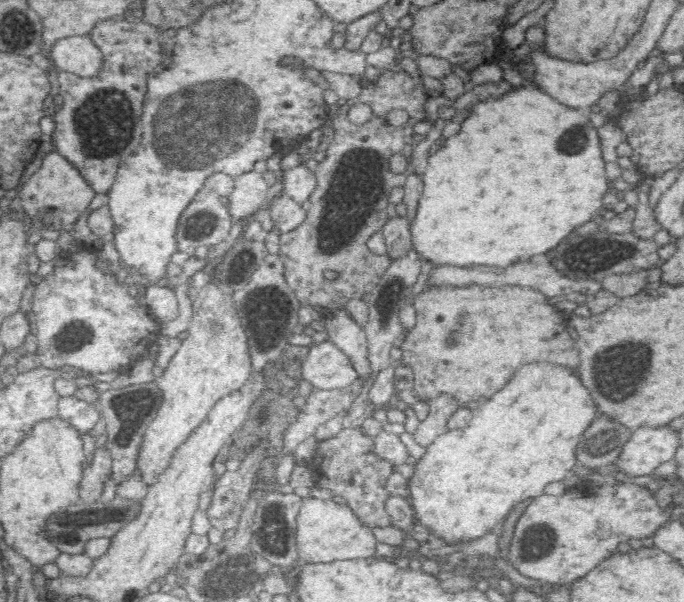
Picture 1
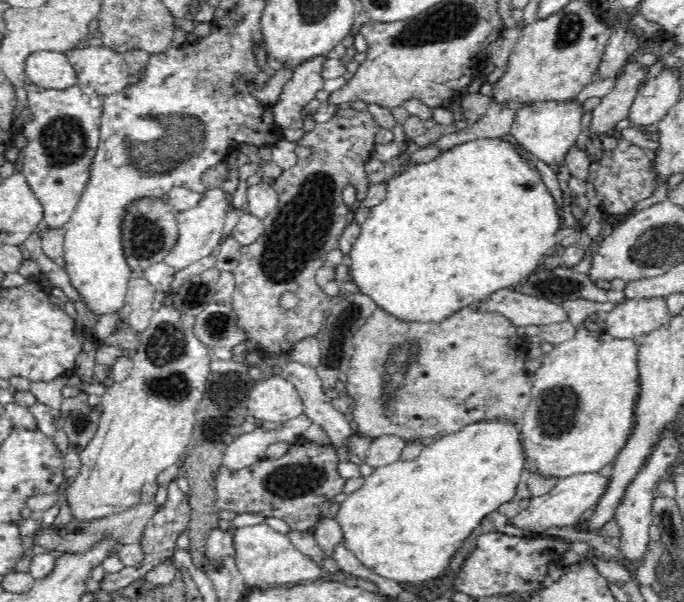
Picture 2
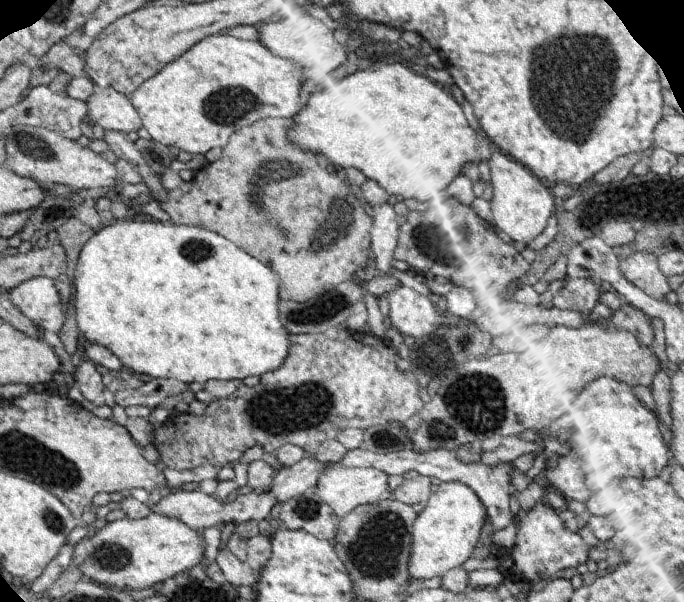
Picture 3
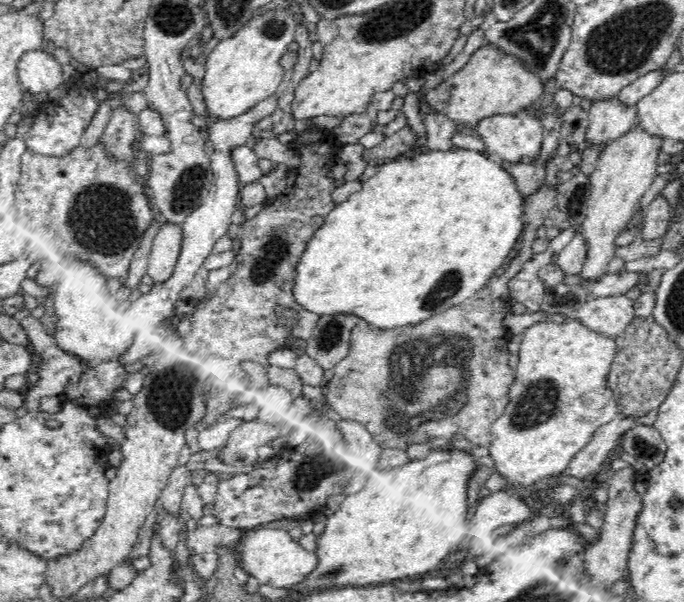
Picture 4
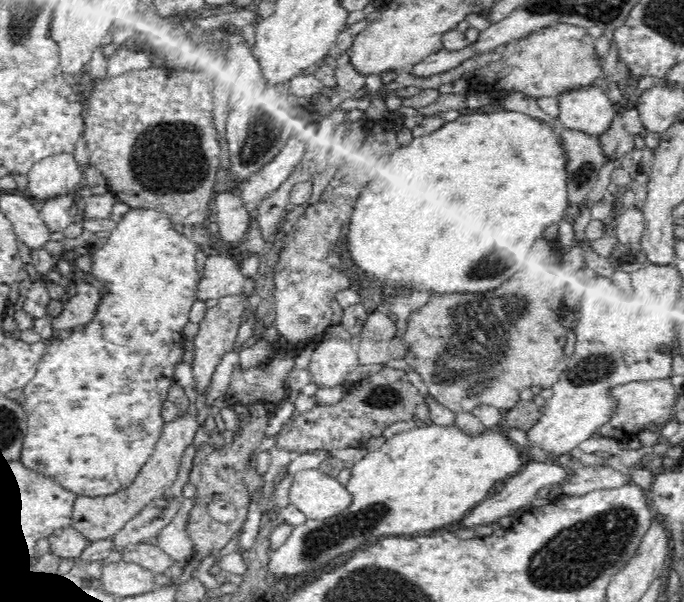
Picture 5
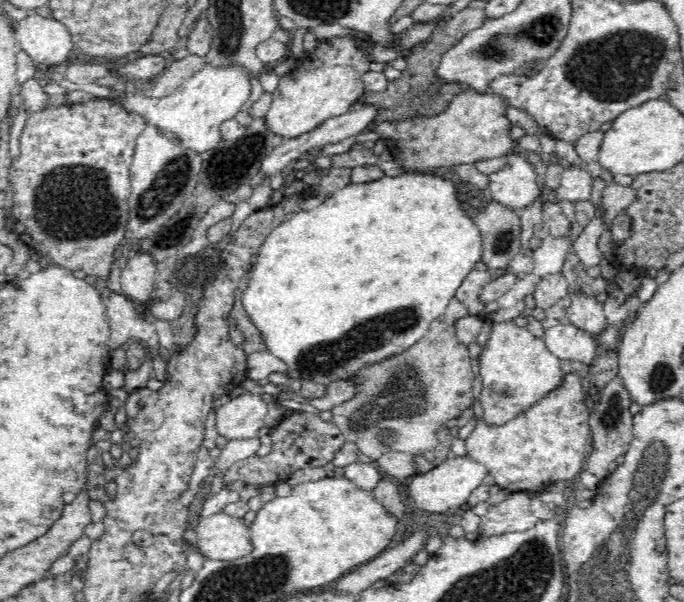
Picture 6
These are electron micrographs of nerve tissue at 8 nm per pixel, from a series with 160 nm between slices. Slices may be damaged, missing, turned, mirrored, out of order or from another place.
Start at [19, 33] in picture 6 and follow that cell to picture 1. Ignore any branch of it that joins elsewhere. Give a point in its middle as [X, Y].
[80, 57]

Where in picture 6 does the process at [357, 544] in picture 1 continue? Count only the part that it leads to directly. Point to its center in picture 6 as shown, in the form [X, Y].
[220, 537]

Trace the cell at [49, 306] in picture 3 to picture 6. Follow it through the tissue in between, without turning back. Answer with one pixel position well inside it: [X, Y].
[516, 186]

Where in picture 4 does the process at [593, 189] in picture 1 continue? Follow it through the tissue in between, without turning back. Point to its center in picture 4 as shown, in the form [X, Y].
[425, 233]

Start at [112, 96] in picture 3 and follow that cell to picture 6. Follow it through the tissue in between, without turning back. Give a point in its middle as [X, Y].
[566, 342]

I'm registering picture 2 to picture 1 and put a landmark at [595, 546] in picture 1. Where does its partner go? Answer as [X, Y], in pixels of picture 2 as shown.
[548, 586]

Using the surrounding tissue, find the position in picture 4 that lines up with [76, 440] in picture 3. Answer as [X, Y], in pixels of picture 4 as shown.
[400, 64]

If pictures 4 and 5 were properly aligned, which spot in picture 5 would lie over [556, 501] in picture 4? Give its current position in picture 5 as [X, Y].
[625, 469]

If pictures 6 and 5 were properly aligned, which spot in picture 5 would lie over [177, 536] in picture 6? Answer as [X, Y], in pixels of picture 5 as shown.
[256, 486]

